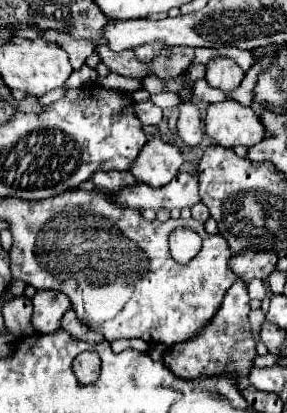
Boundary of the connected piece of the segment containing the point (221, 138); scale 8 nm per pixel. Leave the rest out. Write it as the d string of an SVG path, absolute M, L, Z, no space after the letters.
M237 101L211 103L205 115L205 133L223 147L253 147L265 139L261 117Z

